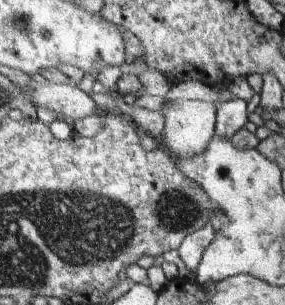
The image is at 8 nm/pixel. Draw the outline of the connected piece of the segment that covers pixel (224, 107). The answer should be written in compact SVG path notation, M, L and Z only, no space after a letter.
M243 99L224 101L216 112L215 135L234 141L248 122L247 102Z

